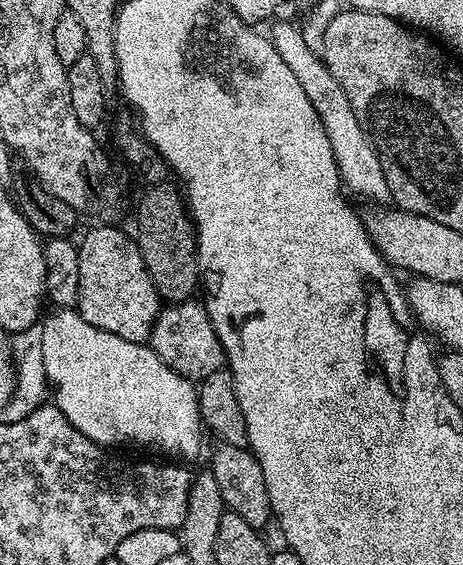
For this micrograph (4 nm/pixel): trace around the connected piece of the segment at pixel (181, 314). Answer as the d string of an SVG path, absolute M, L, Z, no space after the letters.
M189 298L180 303L161 307L152 327L150 347L180 376L199 382L225 367L224 347L210 322L208 312L199 299Z

